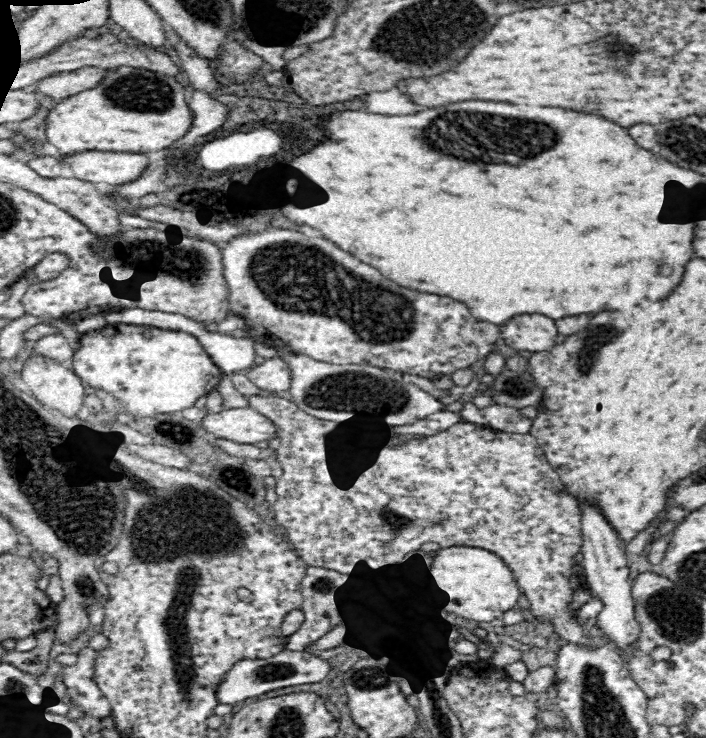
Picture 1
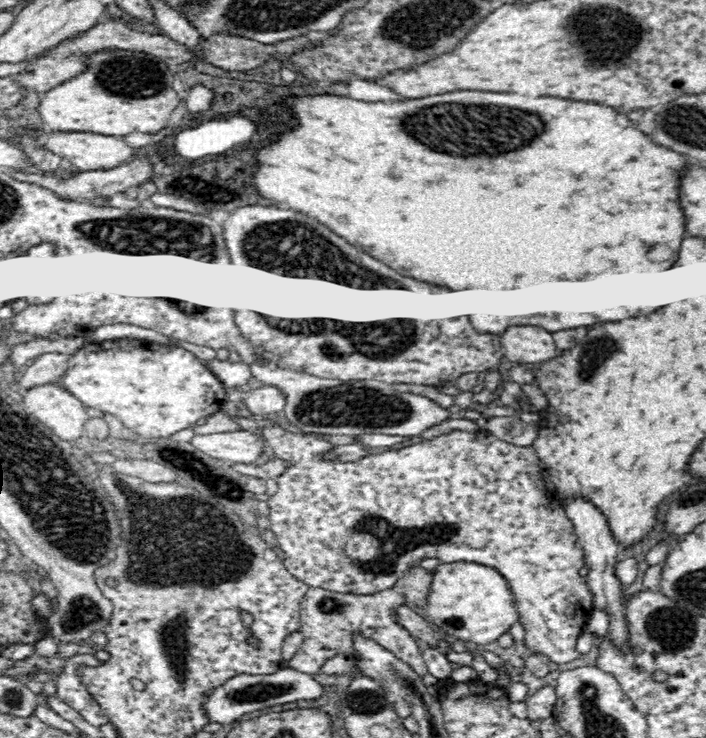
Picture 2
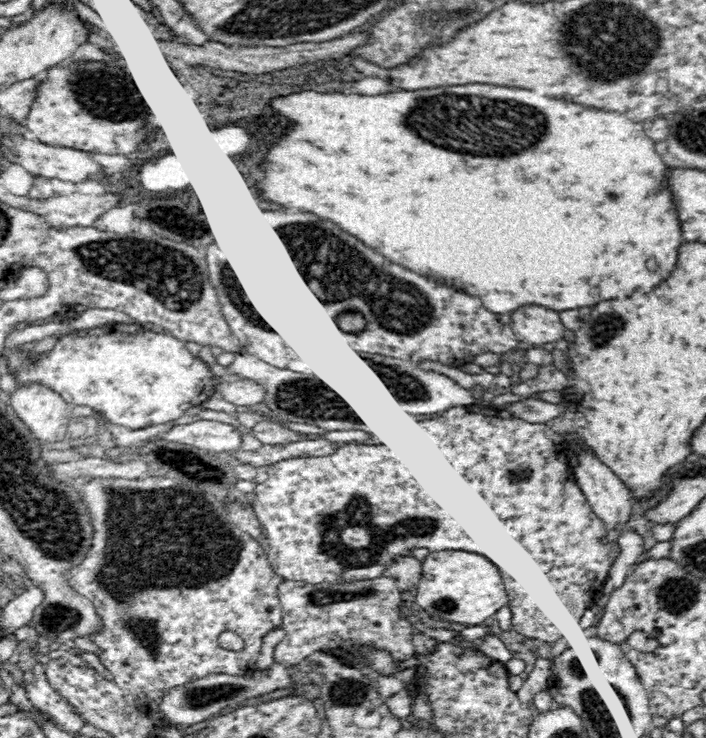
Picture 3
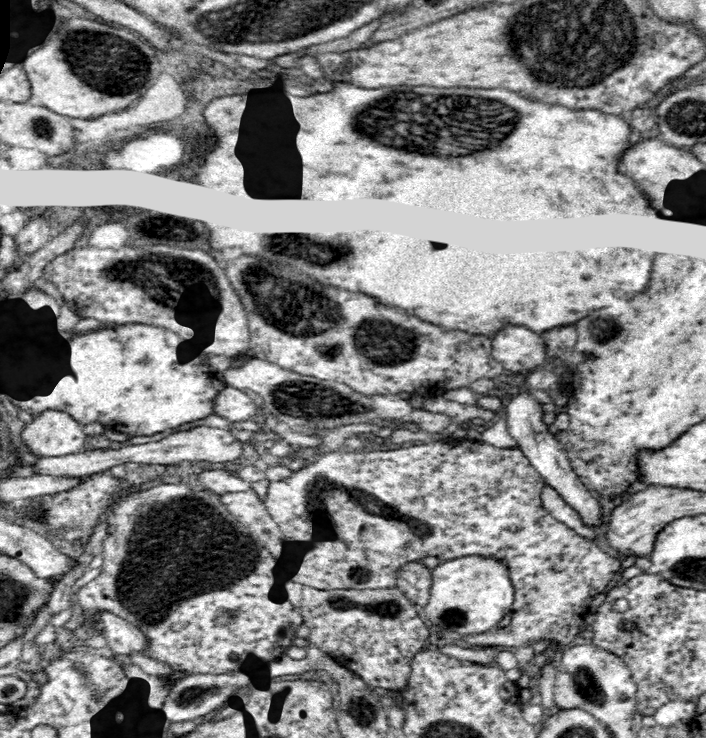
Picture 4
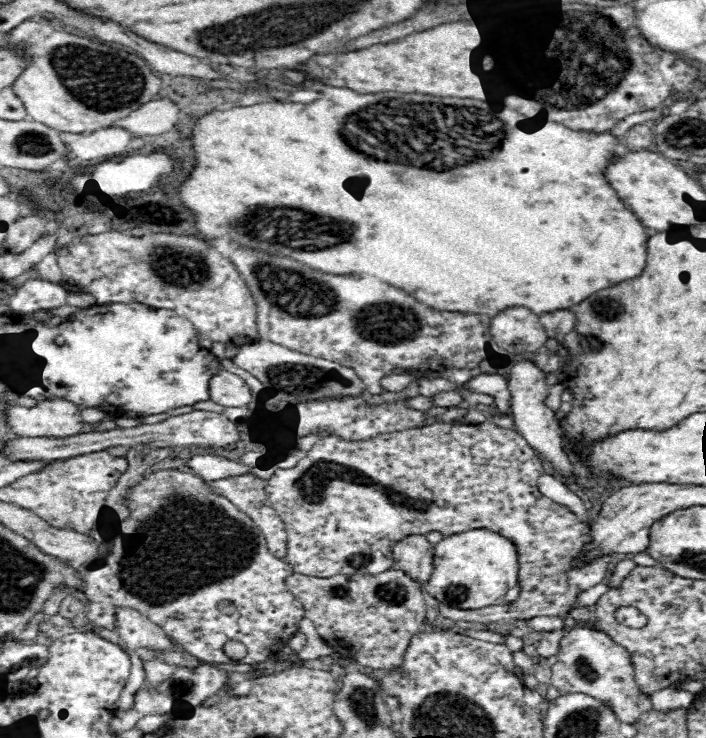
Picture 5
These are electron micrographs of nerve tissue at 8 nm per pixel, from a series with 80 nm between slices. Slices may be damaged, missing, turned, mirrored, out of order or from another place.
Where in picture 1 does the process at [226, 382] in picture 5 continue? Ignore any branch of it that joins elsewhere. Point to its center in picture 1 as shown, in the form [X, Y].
[272, 375]

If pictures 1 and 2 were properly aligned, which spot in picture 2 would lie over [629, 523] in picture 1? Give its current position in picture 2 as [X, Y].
[629, 542]

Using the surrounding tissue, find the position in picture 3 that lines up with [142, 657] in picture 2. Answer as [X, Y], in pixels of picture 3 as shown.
[120, 657]

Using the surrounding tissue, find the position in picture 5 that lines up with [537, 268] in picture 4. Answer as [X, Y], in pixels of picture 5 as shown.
[538, 252]

